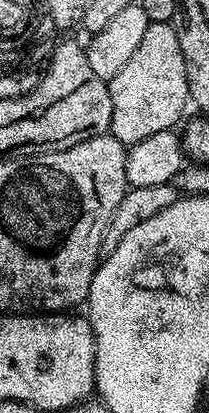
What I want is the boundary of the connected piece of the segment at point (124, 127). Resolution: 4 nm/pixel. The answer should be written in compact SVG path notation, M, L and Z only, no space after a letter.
M172 22L168 23L150 23L147 33L143 33L143 41L139 41L139 49L135 49L135 53L131 56L131 61L127 61L127 65L123 65L123 69L119 69L119 73L115 73L113 79L108 80L109 92L111 93L111 125L108 134L114 135L118 141L126 145L132 145L143 141L143 137L151 137L151 133L163 133L164 131L176 128L182 122L181 114L185 111L185 103L190 102L189 90L187 89L187 69L183 69L183 53L179 50L179 41L175 38L175 29Z

